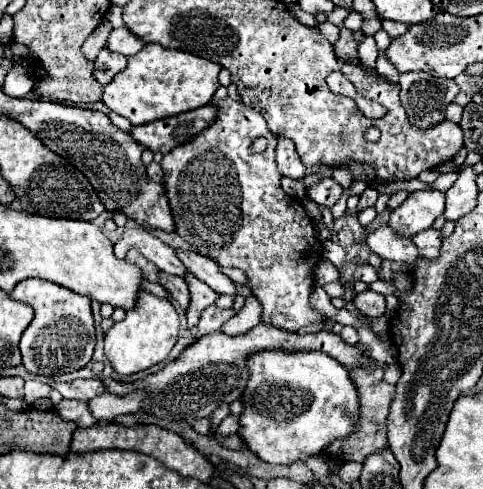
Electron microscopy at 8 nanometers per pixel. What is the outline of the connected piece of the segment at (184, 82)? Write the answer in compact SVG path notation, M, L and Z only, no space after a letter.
M144 44L138 54L128 58L128 66L116 74L114 82L104 86L100 100L116 114L128 118L132 126L140 126L210 104L214 92L220 88L218 72L220 64L206 58L156 44Z

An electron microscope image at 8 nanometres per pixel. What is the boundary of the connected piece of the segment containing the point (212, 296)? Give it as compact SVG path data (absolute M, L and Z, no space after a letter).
M190 274L186 282L188 282L190 294L192 294L192 300L190 300L190 308L188 308L186 318L188 318L188 324L190 324L190 328L192 328L192 326L198 324L198 316L200 316L200 312L202 312L206 306L214 304L216 298L218 298L218 294L212 292L210 286L206 286L206 284L200 282L198 278L194 278L194 274Z

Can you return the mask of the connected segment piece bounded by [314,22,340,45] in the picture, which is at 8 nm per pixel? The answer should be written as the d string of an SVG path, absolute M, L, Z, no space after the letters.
M324 22L324 24L314 24L314 28L318 28L318 30L320 30L320 34L324 34L332 45L334 45L339 39L339 28L334 24L330 24L330 22Z

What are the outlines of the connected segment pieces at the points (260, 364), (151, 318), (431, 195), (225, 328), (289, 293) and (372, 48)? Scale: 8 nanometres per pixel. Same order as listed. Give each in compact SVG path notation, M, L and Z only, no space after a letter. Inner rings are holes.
M262 350L246 360L250 378L242 392L240 402L244 410L240 414L238 436L244 440L246 448L254 452L260 460L270 464L292 464L296 460L306 460L312 454L320 454L328 442L344 438L352 432L358 418L356 388L348 378L348 370L318 350Z
M142 290L136 298L136 306L126 312L126 318L122 322L116 322L106 332L104 350L106 350L106 356L112 362L114 370L120 376L130 376L130 374L136 374L140 370L146 370L146 368L166 360L168 352L174 348L178 334L180 334L178 324L180 324L178 312L174 310L174 306L168 300Z
M418 190L390 212L390 226L400 234L412 238L414 234L432 226L432 222L444 212L444 192L440 190Z
M248 296L242 312L234 314L228 322L222 324L222 332L236 336L236 334L244 334L246 330L254 328L256 324L260 324L260 304L256 302L254 296Z
M230 96L216 102L218 114L198 136L190 142L176 146L162 158L164 188L176 218L176 234L190 242L196 252L212 258L220 266L240 268L248 276L248 286L262 304L262 322L278 330L298 332L308 324L326 322L326 316L314 310L308 302L314 286L314 268L320 260L322 244L316 238L314 222L306 214L300 200L288 196L280 186L280 170L276 168L274 148L276 136L268 130L260 112L252 106L232 100ZM256 138L268 138L262 154L250 152Z
M364 34L363 40L358 47L359 59L366 73L371 74L375 70L378 50L373 36Z

